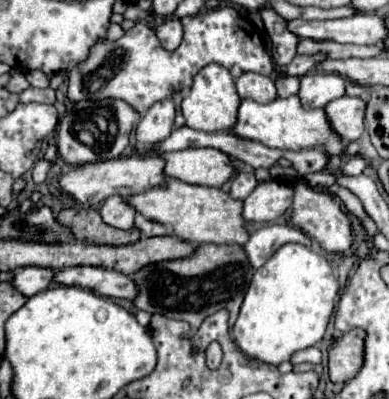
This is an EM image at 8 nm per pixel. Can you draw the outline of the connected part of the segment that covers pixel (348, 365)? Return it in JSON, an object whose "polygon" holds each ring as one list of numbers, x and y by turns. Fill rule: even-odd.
{"polygon":[[351,329,343,333,329,349,329,379,333,383,347,383,353,379,361,365,363,365,363,341,365,341,365,331,363,329]]}

